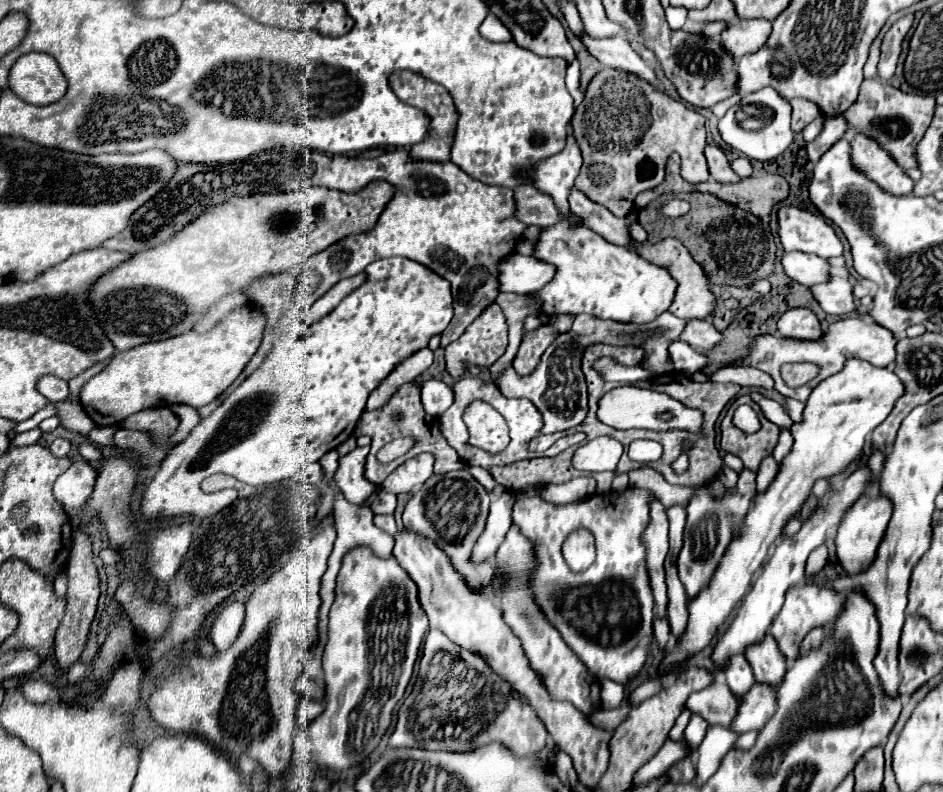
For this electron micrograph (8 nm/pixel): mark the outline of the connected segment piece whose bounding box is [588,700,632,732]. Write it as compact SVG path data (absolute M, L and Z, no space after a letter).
M626 700L620 708L614 708L614 710L596 710L588 716L588 720L592 720L592 724L596 724L596 728L602 728L602 730L608 730L608 732L614 732L626 718L628 718L628 712L632 710L632 704Z

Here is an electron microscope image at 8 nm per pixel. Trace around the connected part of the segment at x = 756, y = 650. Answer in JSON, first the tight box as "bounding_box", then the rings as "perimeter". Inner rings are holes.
{"bounding_box":[746,634,788,686],"perimeter":[[[770,634],[746,650],[746,660],[750,662],[760,684],[776,686],[780,680],[784,680],[784,674],[788,670],[784,654],[778,650],[778,644]]]}

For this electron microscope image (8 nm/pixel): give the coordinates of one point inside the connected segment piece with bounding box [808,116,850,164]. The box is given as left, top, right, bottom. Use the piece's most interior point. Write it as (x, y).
(836, 127)

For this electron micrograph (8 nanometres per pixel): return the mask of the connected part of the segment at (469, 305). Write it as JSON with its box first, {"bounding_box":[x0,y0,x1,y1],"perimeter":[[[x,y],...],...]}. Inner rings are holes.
{"bounding_box":[300,150,526,344],"perimeter":[[[408,150],[384,152],[374,159],[324,154],[321,165],[316,164],[310,187],[326,187],[324,184],[328,184],[328,188],[332,190],[342,190],[348,194],[360,192],[370,182],[384,180],[384,168],[380,162],[384,160],[384,156],[384,164],[388,164],[386,180],[390,184],[400,184],[400,190],[382,212],[374,230],[360,236],[348,236],[338,244],[326,248],[324,252],[312,256],[302,266],[304,276],[300,280],[310,282],[308,294],[312,302],[324,296],[328,288],[332,288],[324,298],[312,304],[310,310],[306,310],[306,324],[314,324],[316,320],[328,316],[336,308],[336,304],[340,304],[340,300],[360,288],[364,284],[364,268],[368,264],[380,258],[404,256],[428,266],[450,282],[454,298],[454,318],[442,332],[442,344],[450,344],[464,332],[468,324],[474,322],[474,318],[480,316],[484,308],[494,304],[500,284],[498,264],[500,260],[504,260],[504,256],[510,256],[514,252],[514,246],[526,230],[526,224],[516,220],[514,216],[516,202],[512,190],[482,184],[452,162],[434,164],[410,160]],[[340,158],[344,158],[344,162],[340,162]]]}

